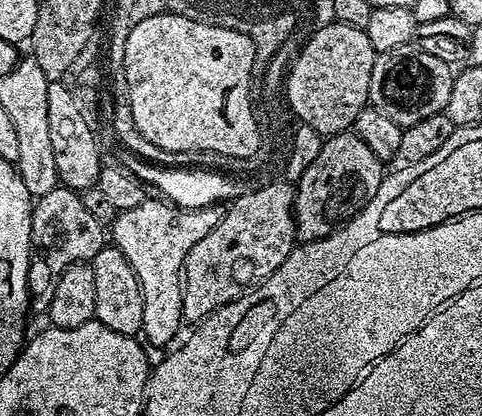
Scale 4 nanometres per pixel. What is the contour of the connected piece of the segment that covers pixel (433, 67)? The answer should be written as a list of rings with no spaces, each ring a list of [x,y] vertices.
[[[415,46],[382,51],[377,54],[370,73],[368,103],[403,129],[443,112],[450,101],[453,78],[454,71],[449,63],[438,61],[438,57],[433,57],[431,53],[417,51]]]

